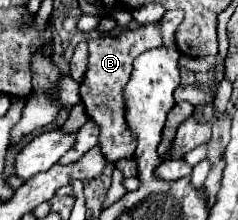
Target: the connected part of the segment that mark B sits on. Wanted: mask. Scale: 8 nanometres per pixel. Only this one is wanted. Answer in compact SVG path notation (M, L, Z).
M159 23L141 25L137 29L123 29L119 35L103 35L89 41L89 69L81 81L81 101L87 109L89 119L99 125L99 147L113 163L123 157L133 157L135 153L137 141L127 129L125 103L121 93L125 83L129 81L133 59L153 47L161 47Z

